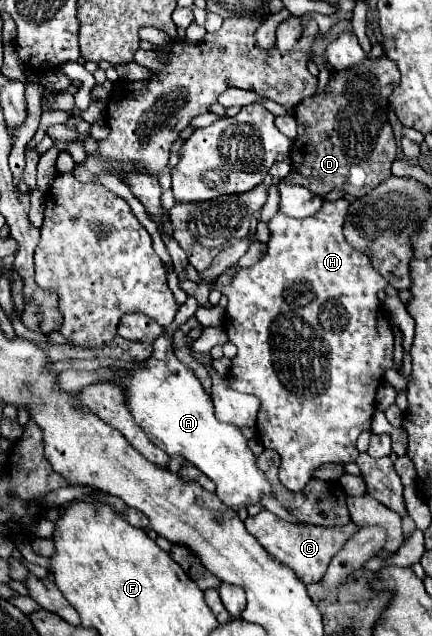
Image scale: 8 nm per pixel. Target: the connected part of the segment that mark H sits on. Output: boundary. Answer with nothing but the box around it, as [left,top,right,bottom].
[221,199,395,491]

